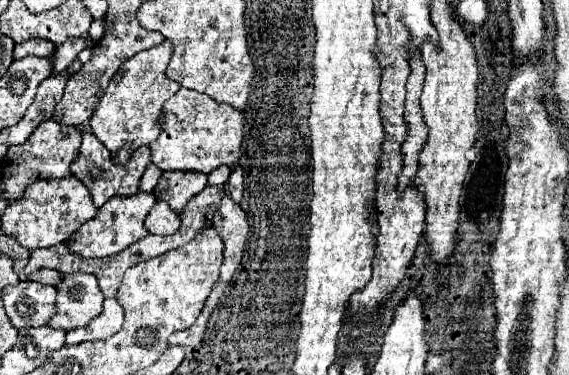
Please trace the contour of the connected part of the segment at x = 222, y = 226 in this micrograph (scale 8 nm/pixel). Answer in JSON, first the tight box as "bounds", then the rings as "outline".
{"bounds":[212,193,248,292],"outline":[[[227,193],[222,196],[222,202],[212,218],[212,226],[224,242],[224,262],[218,278],[218,288],[224,292],[224,288],[228,288],[228,280],[232,280],[232,272],[240,268],[244,244],[248,244],[248,214],[244,214],[240,204],[232,202]]]}

